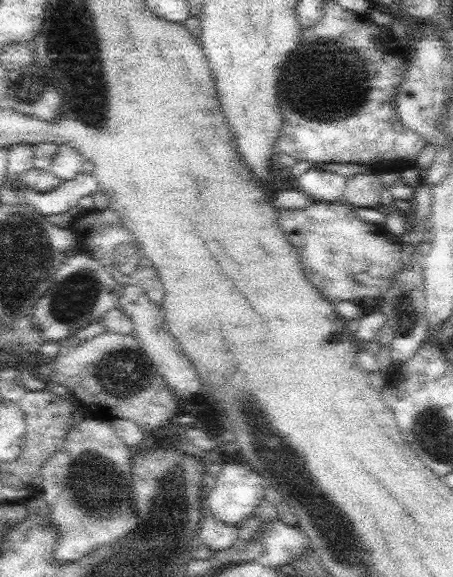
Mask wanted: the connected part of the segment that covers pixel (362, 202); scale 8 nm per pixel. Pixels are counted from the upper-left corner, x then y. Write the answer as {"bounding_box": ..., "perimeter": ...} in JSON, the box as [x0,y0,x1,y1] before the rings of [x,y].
{"bounding_box":[343,173,384,208],"perimeter":[[[380,173],[354,174],[349,177],[343,194],[343,203],[359,208],[375,208],[381,205],[381,192],[384,188]]]}

